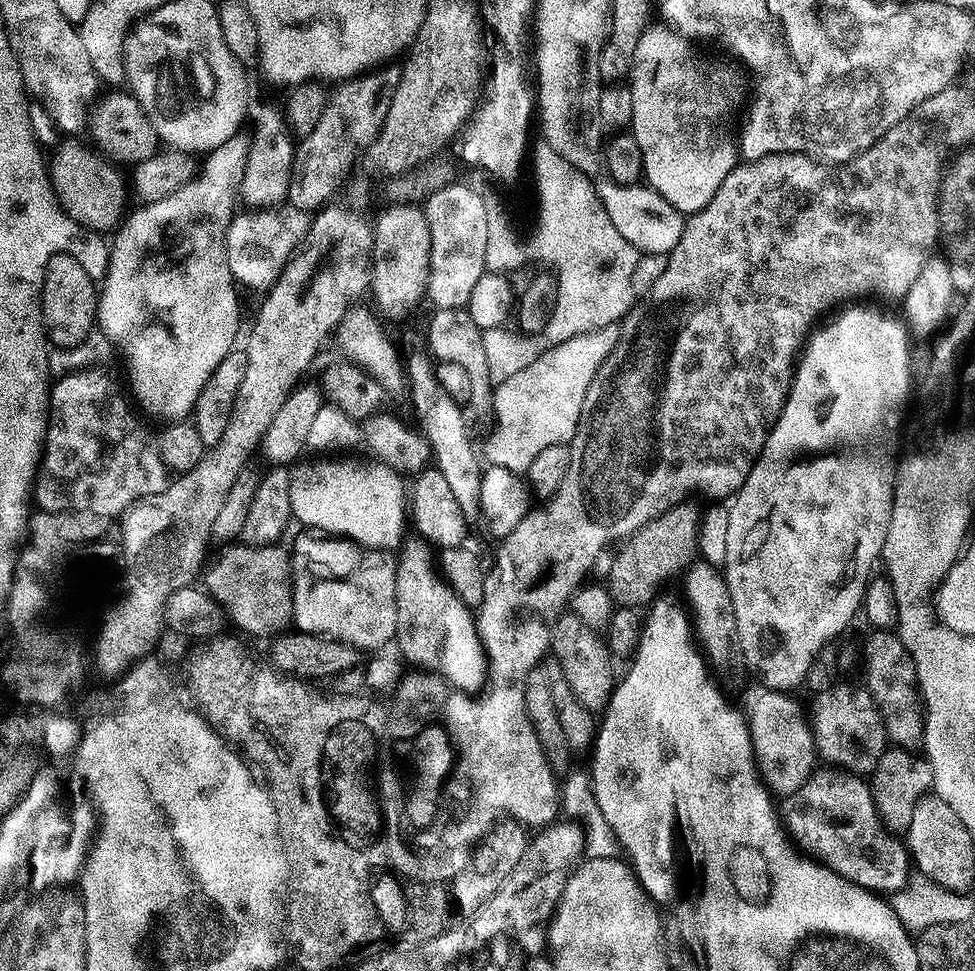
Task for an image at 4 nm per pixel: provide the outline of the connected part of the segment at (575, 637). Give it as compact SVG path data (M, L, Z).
M571 614L559 616L556 619L556 628L552 632L550 652L562 666L562 674L566 674L566 682L570 682L570 690L574 690L574 698L578 698L578 702L582 702L582 706L586 706L589 710L603 709L607 705L609 697L612 696L614 687L614 676L612 680L614 657L609 652L608 645L604 643L601 633L595 628L586 626L586 622L582 622L582 618Z

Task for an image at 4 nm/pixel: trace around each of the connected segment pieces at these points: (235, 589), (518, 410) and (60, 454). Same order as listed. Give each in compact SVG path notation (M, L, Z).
M228 542L221 547L224 549L221 550L220 557L203 569L203 587L209 597L223 608L225 617L241 628L241 633L271 637L273 634L283 633L292 624L292 562L289 549L280 547L279 543L263 544L261 548L255 548L253 544Z
M585 334L582 336L575 336L574 338L570 338L569 340L563 340L561 344L554 344L548 347L545 347L545 352L541 354L541 356L533 355L529 363L524 366L522 369L518 370L516 374L511 374L510 378L506 379L501 384L495 385L494 391L492 393L492 402L490 405L490 412L491 415L496 415L496 433L493 434L492 437L489 438L488 441L484 444L484 454L482 450L482 456L485 461L488 459L487 463L491 465L491 467L502 467L506 470L510 470L511 472L515 472L517 474L524 474L527 473L528 467L532 463L535 457L546 446L554 446L555 444L565 444L567 445L569 441L571 441L572 436L576 433L576 417L578 408L577 405L574 403L574 397L577 395L578 392L578 384L576 388L576 379L579 376L587 377L589 373L595 369L598 361L601 359L602 351L600 352L600 339L601 337L596 334Z
M100 366L69 372L51 385L44 445L34 481L34 504L37 509L120 518L136 501L158 494L169 484L170 473L160 457L157 437L154 432L152 436L151 430L136 417L137 409L130 403L126 392L125 396L119 382L110 373L103 372Z

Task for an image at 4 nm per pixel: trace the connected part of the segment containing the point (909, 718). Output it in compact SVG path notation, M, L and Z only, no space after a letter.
M872 630L869 633L864 644L864 676L868 679L866 687L880 711L885 737L895 747L919 749L924 739L924 713L910 650L906 650L895 631Z

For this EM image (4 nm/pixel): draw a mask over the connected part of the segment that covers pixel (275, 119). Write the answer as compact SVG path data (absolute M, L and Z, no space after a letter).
M264 104L256 112L256 129L250 132L246 170L242 174L239 199L244 200L249 209L263 210L283 205L288 198L292 158L296 154L296 144L290 135L288 122L283 111L272 104Z

